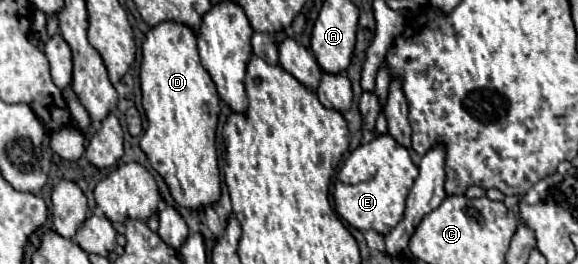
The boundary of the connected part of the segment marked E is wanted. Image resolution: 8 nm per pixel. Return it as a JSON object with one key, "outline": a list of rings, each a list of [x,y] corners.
{"outline":[[[375,135],[369,143],[359,145],[339,169],[333,189],[335,211],[359,231],[373,229],[387,235],[403,219],[405,199],[415,177],[417,165],[409,151],[397,145],[391,135]]]}

